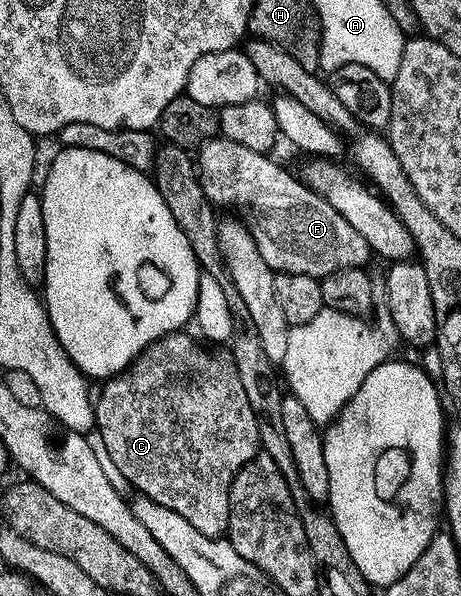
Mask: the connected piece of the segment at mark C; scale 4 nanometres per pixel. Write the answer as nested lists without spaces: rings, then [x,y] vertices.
[[[174,333],[165,335],[162,339],[156,339],[154,343],[141,350],[140,355],[121,372],[114,375],[112,379],[104,380],[101,396],[95,399],[95,429],[103,435],[104,454],[108,462],[113,462],[112,470],[122,475],[133,487],[138,487],[140,494],[146,499],[153,499],[159,505],[179,513],[179,517],[191,521],[199,533],[221,537],[229,529],[229,490],[233,484],[233,478],[259,453],[261,447],[259,429],[256,425],[255,412],[251,409],[250,402],[247,401],[246,390],[243,389],[242,378],[239,377],[239,369],[233,360],[233,355],[229,349],[221,345],[206,345],[204,342],[196,343],[191,336],[186,333]]]

